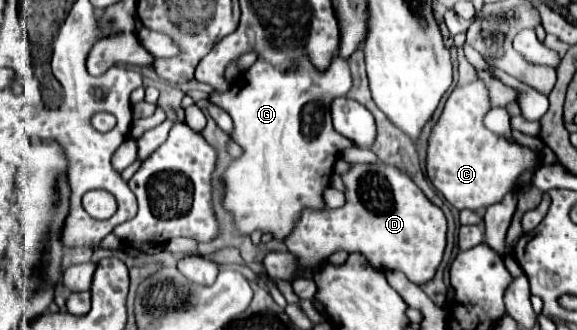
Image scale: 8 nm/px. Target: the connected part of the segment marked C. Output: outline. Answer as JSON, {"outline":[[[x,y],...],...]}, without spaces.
{"outline":[[[474,81],[464,87],[456,87],[448,97],[444,111],[434,125],[428,139],[426,171],[432,185],[442,191],[446,201],[458,211],[472,209],[483,213],[485,209],[516,189],[516,177],[538,163],[538,155],[528,147],[506,141],[504,137],[488,131],[482,123],[490,109],[486,87]]]}

